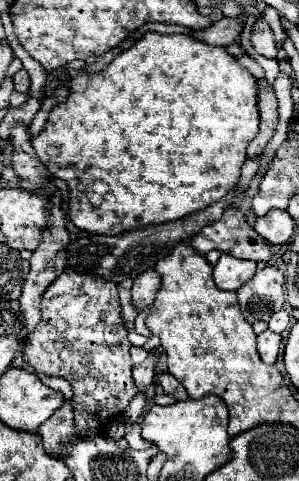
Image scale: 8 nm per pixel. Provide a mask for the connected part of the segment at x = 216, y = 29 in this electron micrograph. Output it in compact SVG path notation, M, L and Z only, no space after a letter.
M224 16L216 24L204 28L204 30L196 30L192 36L196 36L198 40L204 40L208 44L230 46L242 34L242 28L244 28L244 22L240 18L226 18Z

